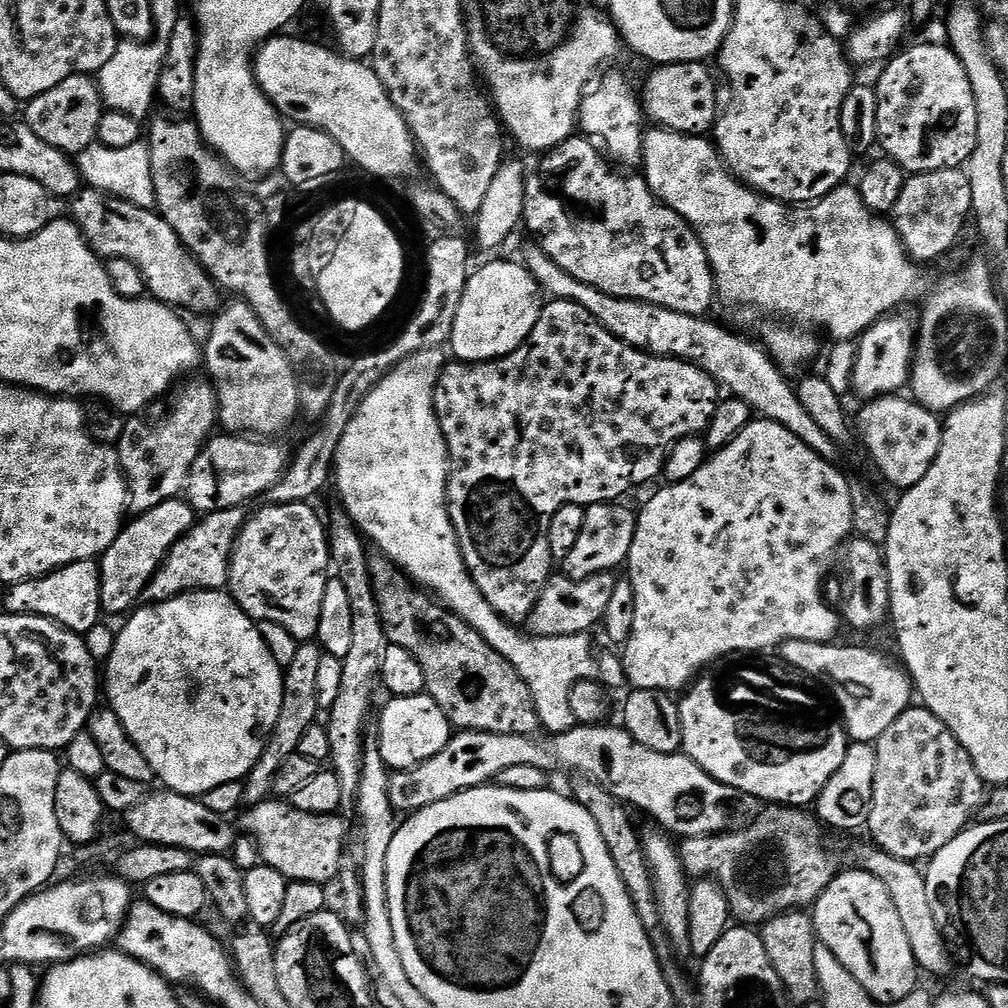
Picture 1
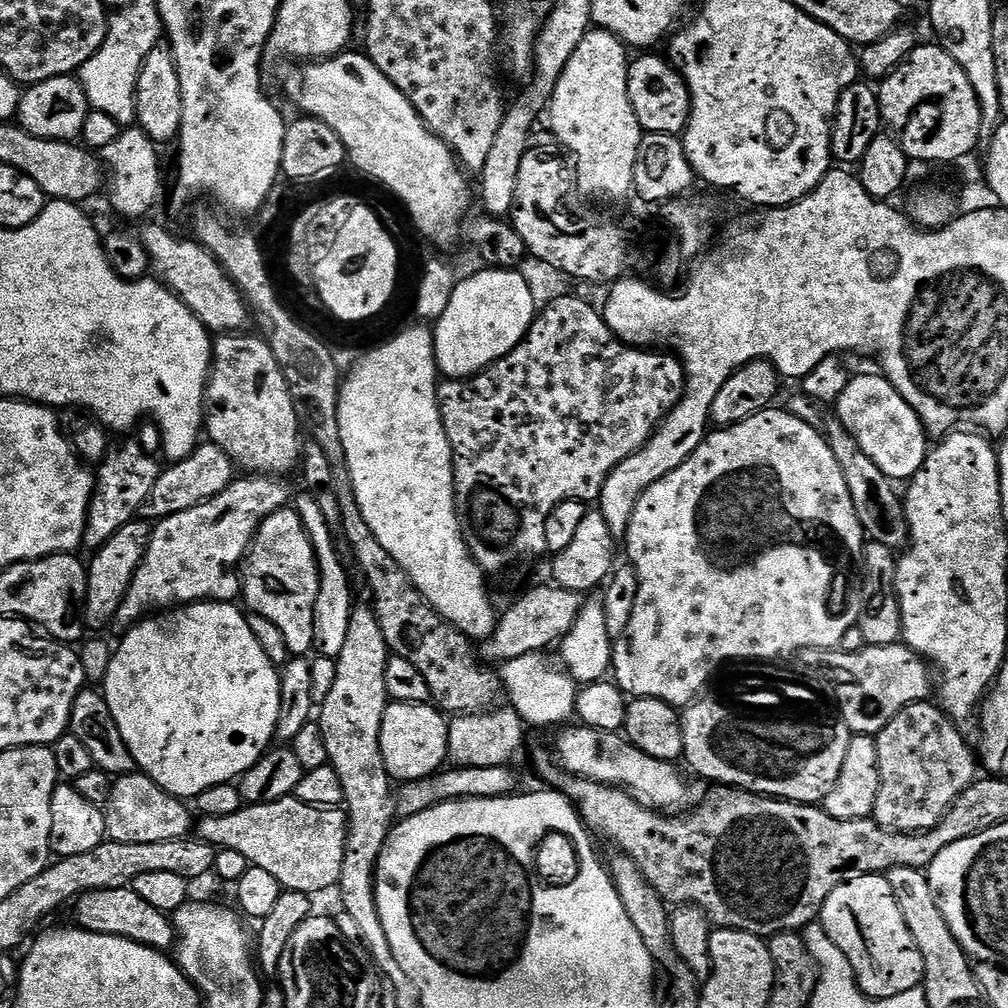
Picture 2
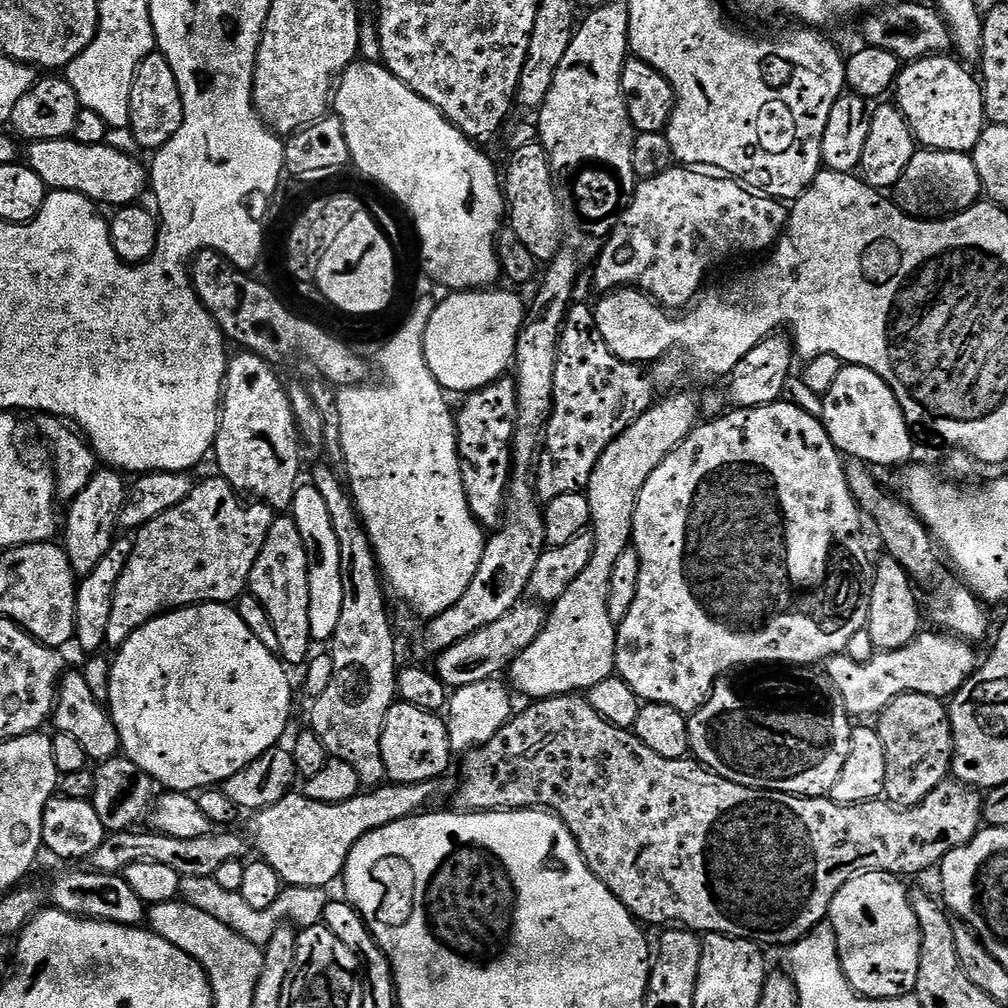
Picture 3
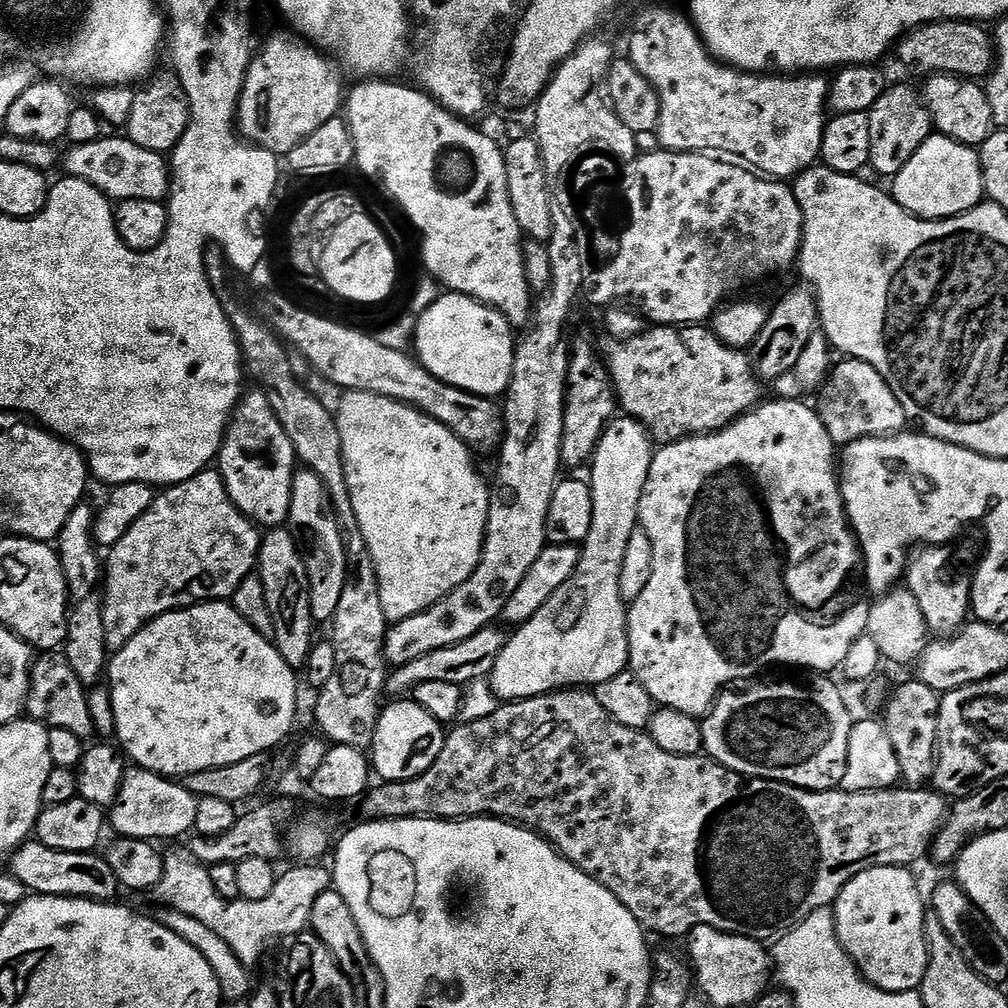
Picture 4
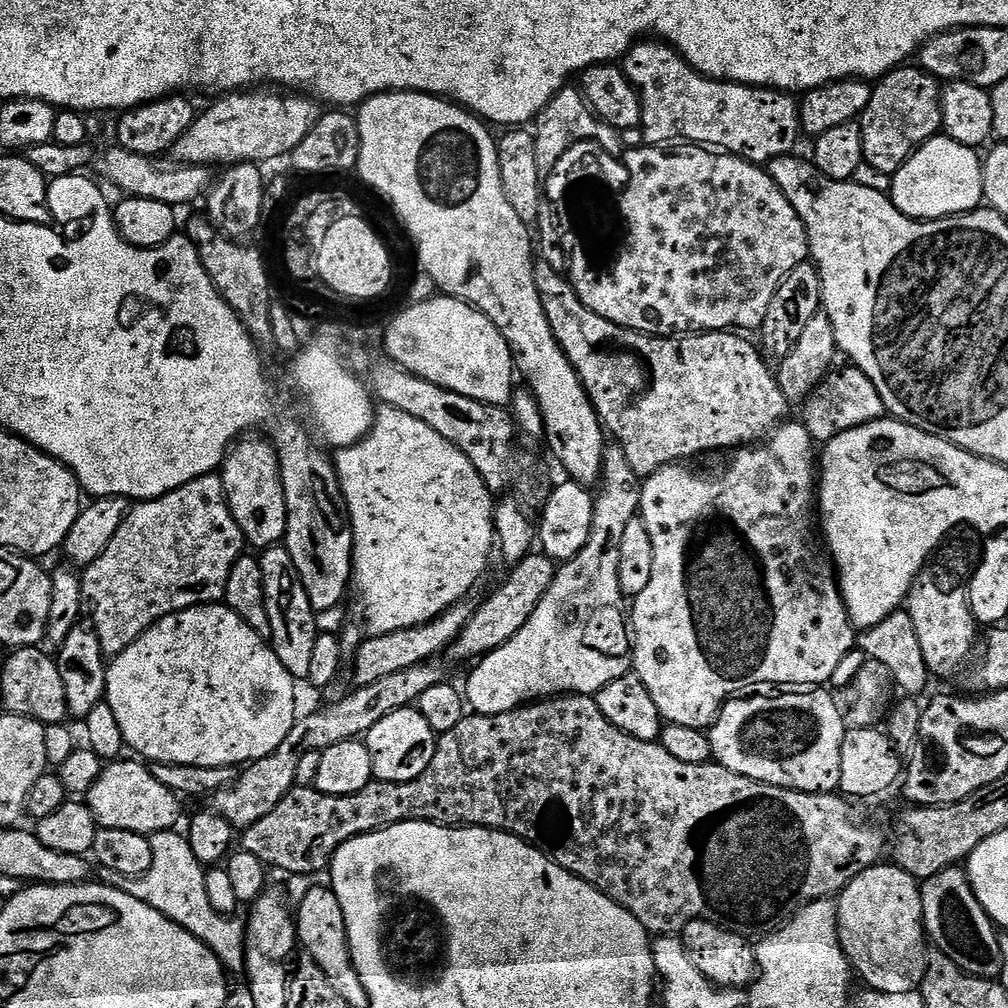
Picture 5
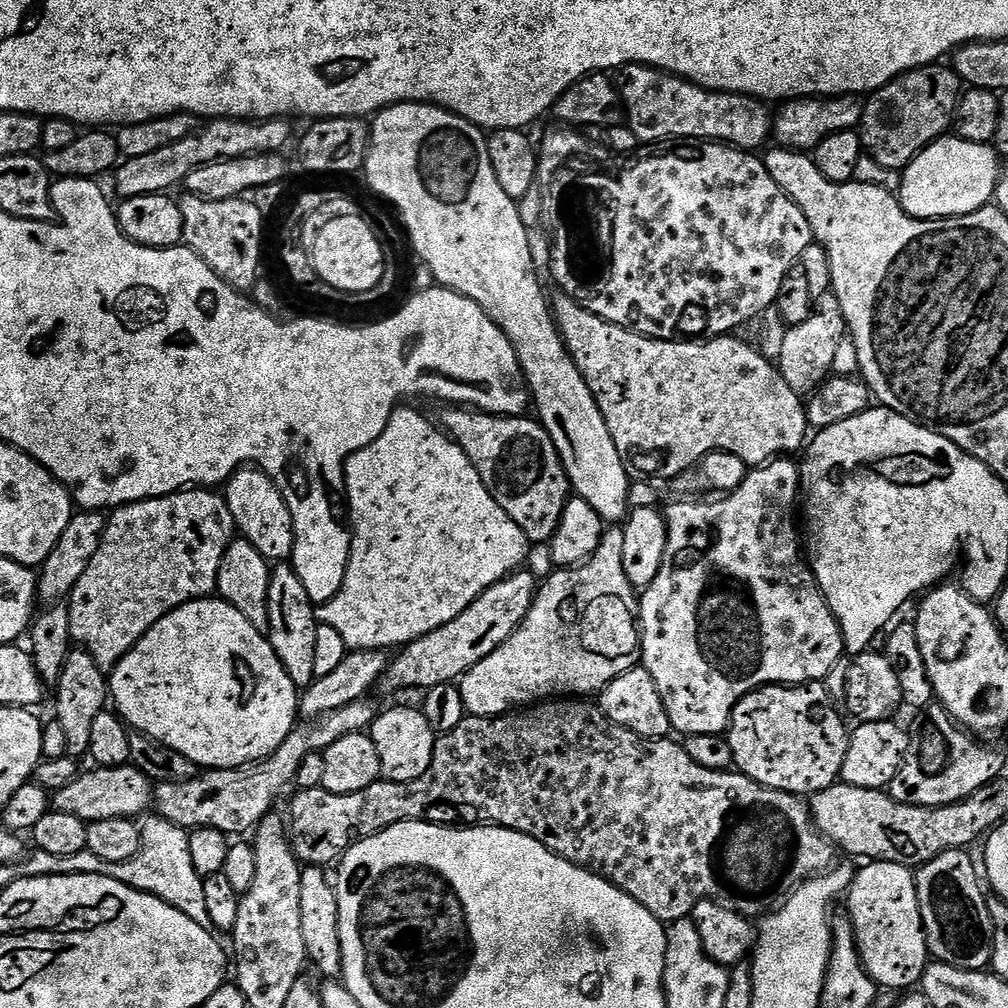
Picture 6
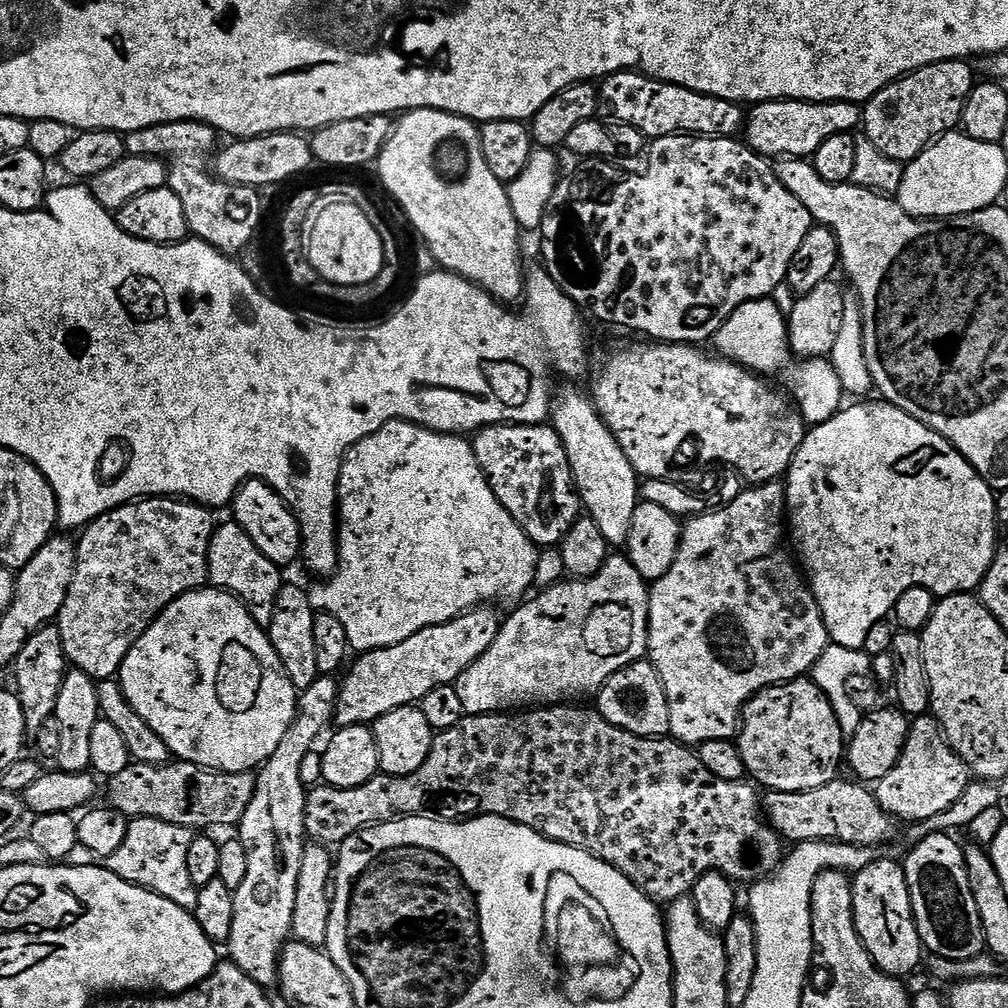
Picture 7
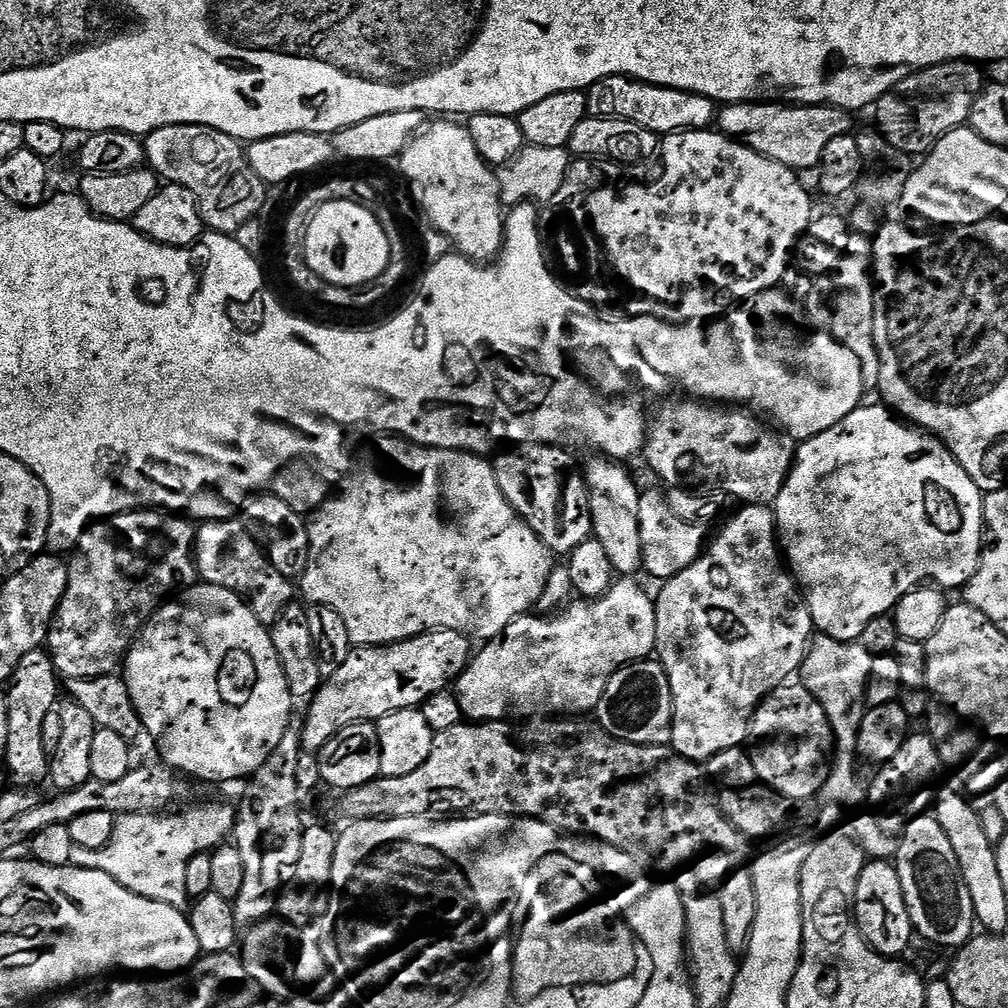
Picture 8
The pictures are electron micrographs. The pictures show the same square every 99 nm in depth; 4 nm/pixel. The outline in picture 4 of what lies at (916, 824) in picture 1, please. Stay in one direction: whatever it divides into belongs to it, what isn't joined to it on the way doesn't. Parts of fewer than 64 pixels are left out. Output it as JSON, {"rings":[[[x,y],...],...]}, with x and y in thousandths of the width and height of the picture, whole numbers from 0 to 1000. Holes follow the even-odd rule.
{"rings":[[[905,673],[902,679],[897,679],[885,691],[882,689],[881,703],[878,704],[877,710],[875,709],[875,717],[879,728],[883,730],[883,737],[887,740],[887,748],[891,748],[891,760],[893,761],[893,769],[902,779],[905,780],[917,780],[925,773],[925,759],[929,757],[929,729],[931,728],[931,704],[933,703],[933,691],[934,688],[923,685],[923,681],[919,681],[913,674]]]}

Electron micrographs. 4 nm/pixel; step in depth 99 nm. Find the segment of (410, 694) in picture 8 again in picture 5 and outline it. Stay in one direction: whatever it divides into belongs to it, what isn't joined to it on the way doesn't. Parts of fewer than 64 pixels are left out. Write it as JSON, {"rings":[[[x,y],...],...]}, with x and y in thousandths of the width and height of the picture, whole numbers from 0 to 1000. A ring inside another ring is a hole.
{"rings":[[[525,550],[507,564],[508,567],[500,576],[496,583],[492,583],[474,602],[469,606],[468,611],[462,617],[462,621],[456,626],[453,633],[446,642],[446,648],[452,655],[475,656],[484,650],[494,641],[506,637],[518,621],[530,609],[534,597],[546,585],[546,581],[552,572],[553,557],[539,550]],[[533,551],[533,552],[532,552]]]}

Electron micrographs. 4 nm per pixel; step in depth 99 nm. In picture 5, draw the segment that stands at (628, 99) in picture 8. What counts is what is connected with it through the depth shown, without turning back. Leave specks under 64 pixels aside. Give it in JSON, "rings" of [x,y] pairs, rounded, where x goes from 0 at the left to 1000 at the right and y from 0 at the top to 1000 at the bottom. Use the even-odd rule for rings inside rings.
{"rings":[[[651,38],[628,43],[617,57],[617,66],[635,94],[637,121],[634,126],[639,131],[640,144],[693,143],[755,165],[791,150],[796,120],[789,94],[771,91],[768,87],[705,79],[686,67],[671,49]]]}

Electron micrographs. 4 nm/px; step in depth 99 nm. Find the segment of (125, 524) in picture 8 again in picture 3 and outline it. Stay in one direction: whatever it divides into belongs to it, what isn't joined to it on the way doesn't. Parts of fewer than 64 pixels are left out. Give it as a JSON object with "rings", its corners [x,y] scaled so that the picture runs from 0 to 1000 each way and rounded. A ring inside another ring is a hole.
{"rings":[[[211,472],[211,476],[191,479],[187,493],[157,510],[157,514],[142,520],[134,529],[135,536],[130,537],[131,548],[111,590],[109,617],[105,624],[105,636],[108,640],[123,639],[125,633],[129,633],[129,629],[133,629],[145,617],[172,603],[205,598],[229,600],[243,590],[252,558],[270,521],[272,506],[266,500],[243,498],[239,489],[226,481],[221,472]]]}

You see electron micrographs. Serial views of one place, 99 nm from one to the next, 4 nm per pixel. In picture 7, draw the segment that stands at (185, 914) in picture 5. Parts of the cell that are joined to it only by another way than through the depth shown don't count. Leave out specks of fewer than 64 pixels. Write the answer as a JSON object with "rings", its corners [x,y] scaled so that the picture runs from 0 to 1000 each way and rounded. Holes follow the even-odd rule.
{"rings":[[[153,812],[131,813],[125,823],[125,835],[121,835],[121,839],[117,839],[117,843],[113,843],[113,847],[106,850],[105,860],[113,867],[117,867],[117,871],[155,885],[161,891],[176,897],[178,901],[192,903],[196,899],[196,883],[192,875],[188,875],[188,866],[185,864],[185,843],[188,843],[190,832],[192,832],[192,825],[189,821],[173,819],[169,815],[161,815]]]}

